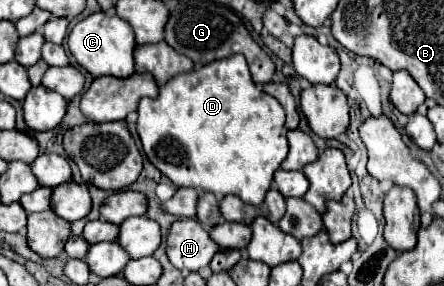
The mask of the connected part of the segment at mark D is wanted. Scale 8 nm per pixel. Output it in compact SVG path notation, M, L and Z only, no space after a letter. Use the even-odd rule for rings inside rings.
M233 54L229 58L223 58L223 60L215 60L215 62L209 62L205 66L197 66L193 68L191 72L185 72L185 74L177 74L173 76L165 86L159 88L159 96L157 98L141 98L139 100L139 108L137 108L137 134L141 138L141 144L143 144L143 152L147 154L149 162L161 170L161 174L165 174L175 186L187 186L187 188L195 188L195 190L201 190L201 192L213 192L213 194L235 194L239 196L245 204L253 204L253 206L259 206L265 198L265 192L269 190L269 184L273 180L273 172L279 168L279 164L285 160L287 156L287 138L285 138L285 112L281 108L281 104L265 94L263 90L259 90L255 86L255 82L251 80L251 74L249 74L249 68L247 68L247 60L243 54Z

